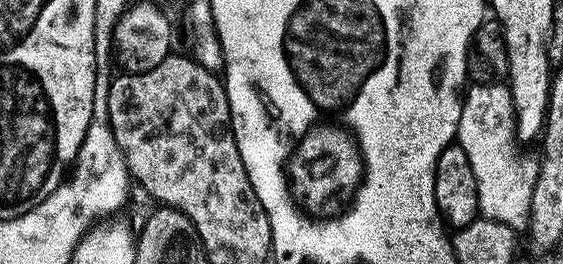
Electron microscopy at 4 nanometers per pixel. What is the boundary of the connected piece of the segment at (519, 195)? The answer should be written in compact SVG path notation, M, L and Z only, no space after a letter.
M476 82L467 89L463 102L455 143L466 150L466 158L470 158L470 170L474 170L474 182L478 182L480 216L502 222L514 230L527 229L532 218L532 195L541 161L523 156L516 145L518 117L512 89L504 82Z

